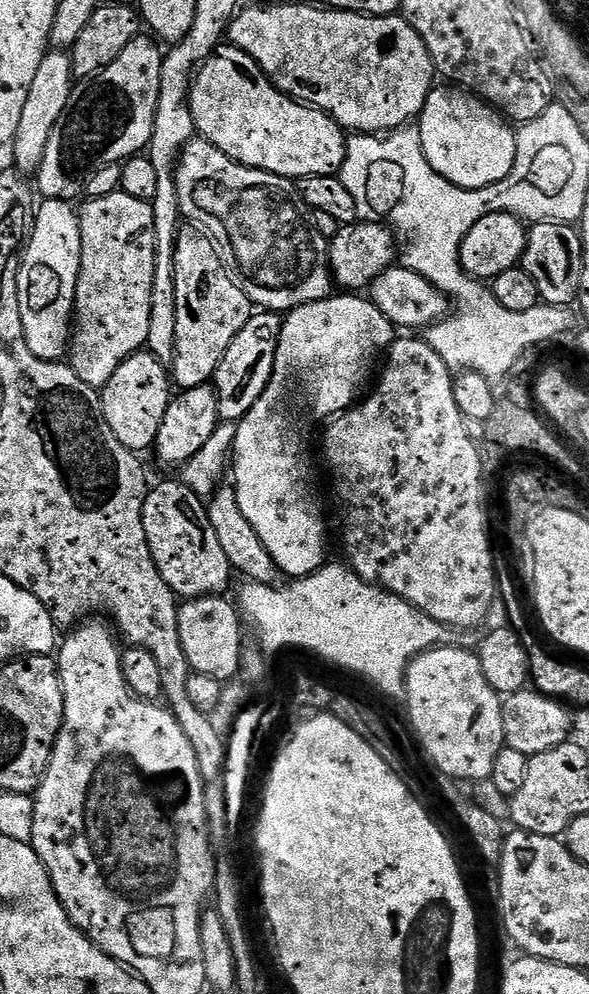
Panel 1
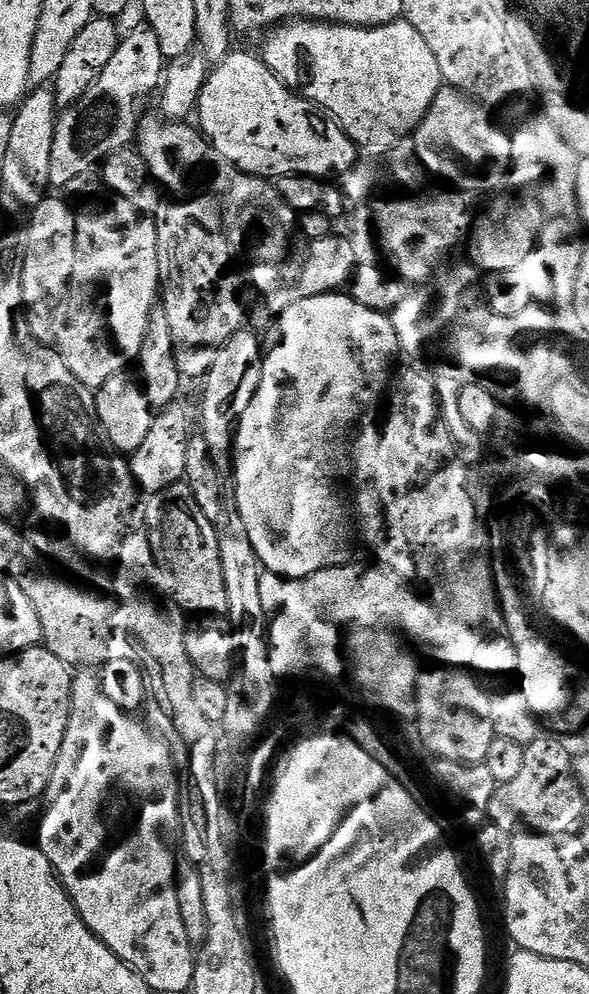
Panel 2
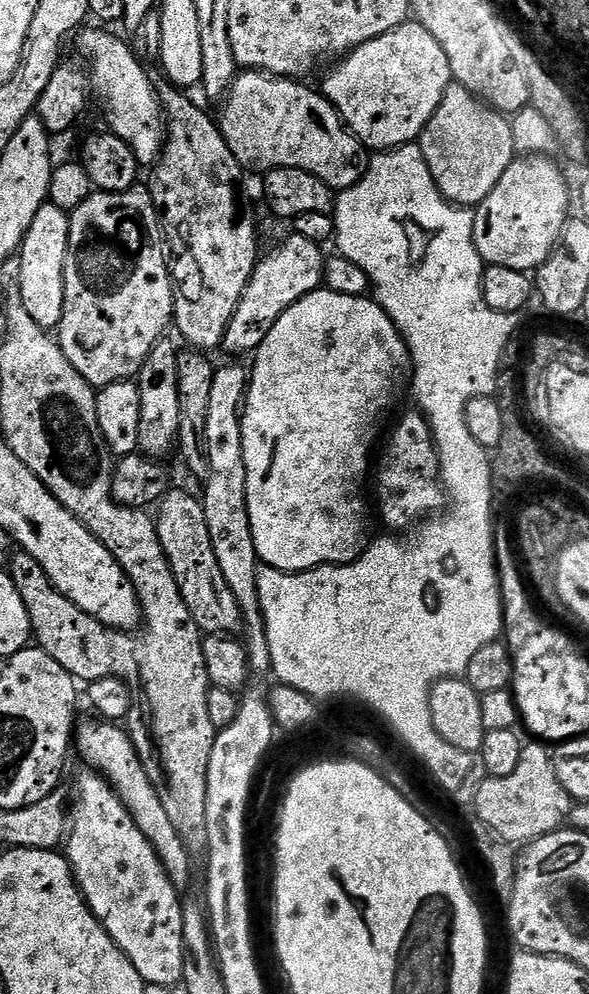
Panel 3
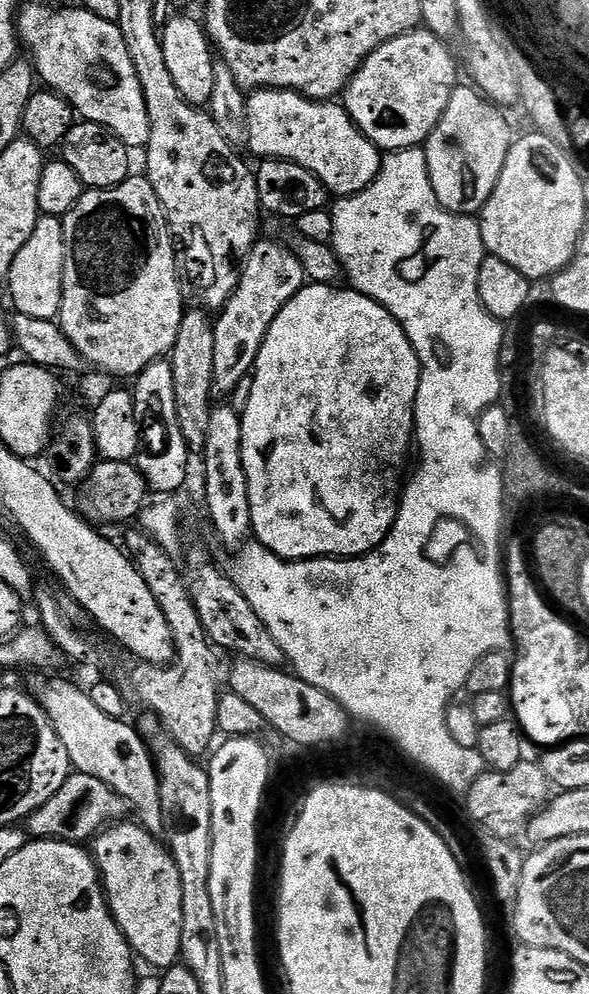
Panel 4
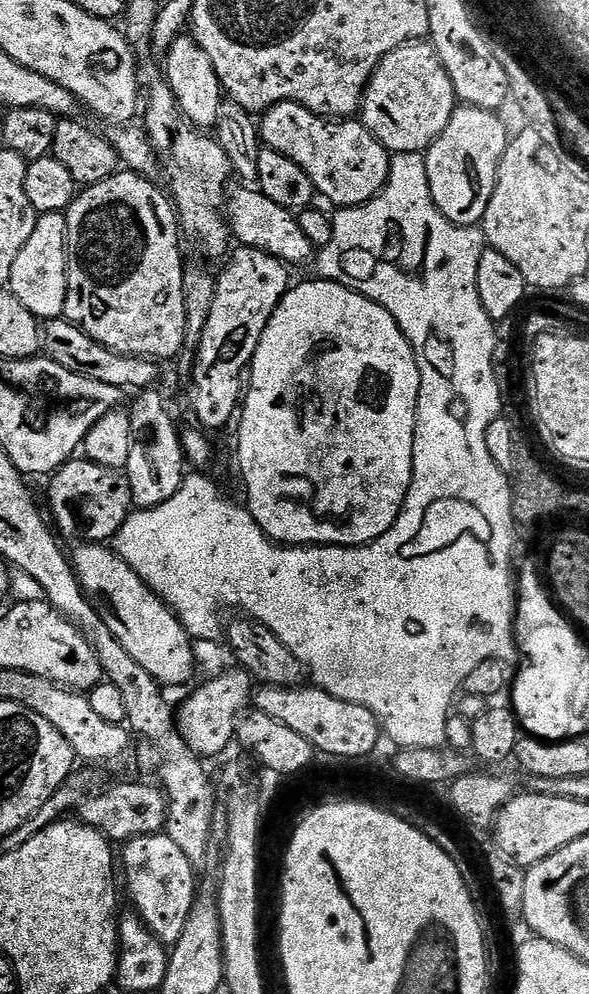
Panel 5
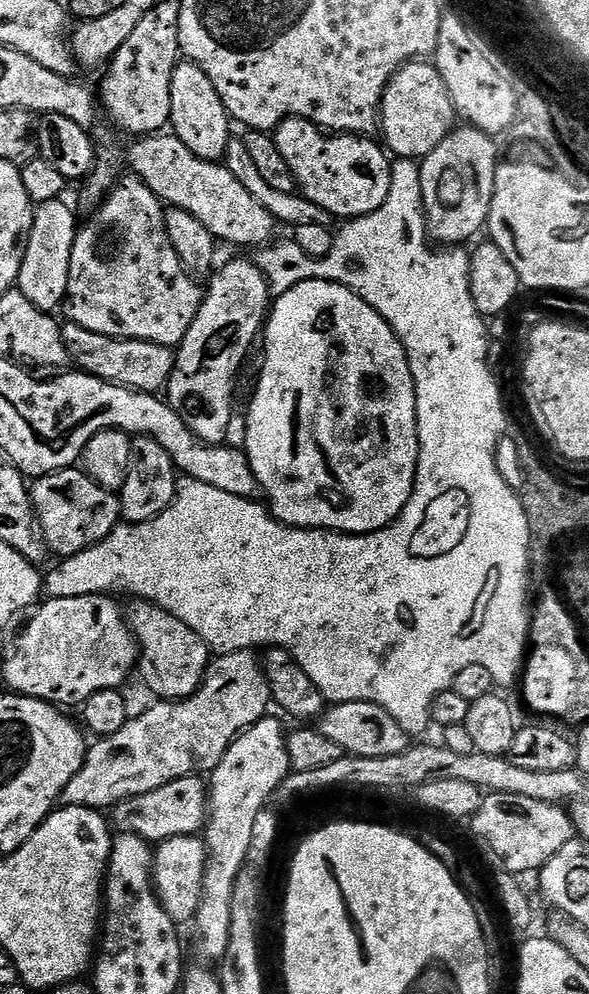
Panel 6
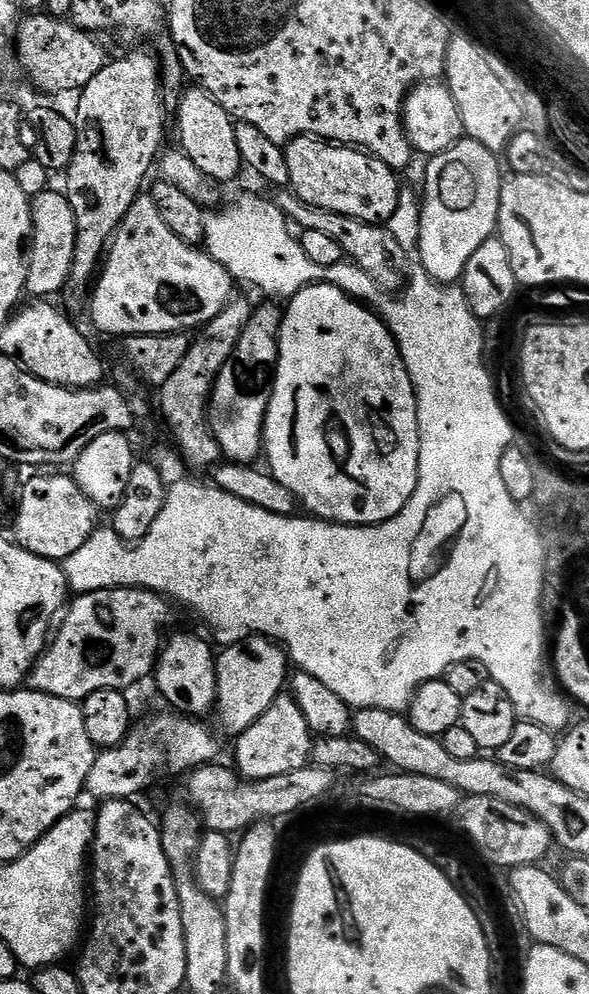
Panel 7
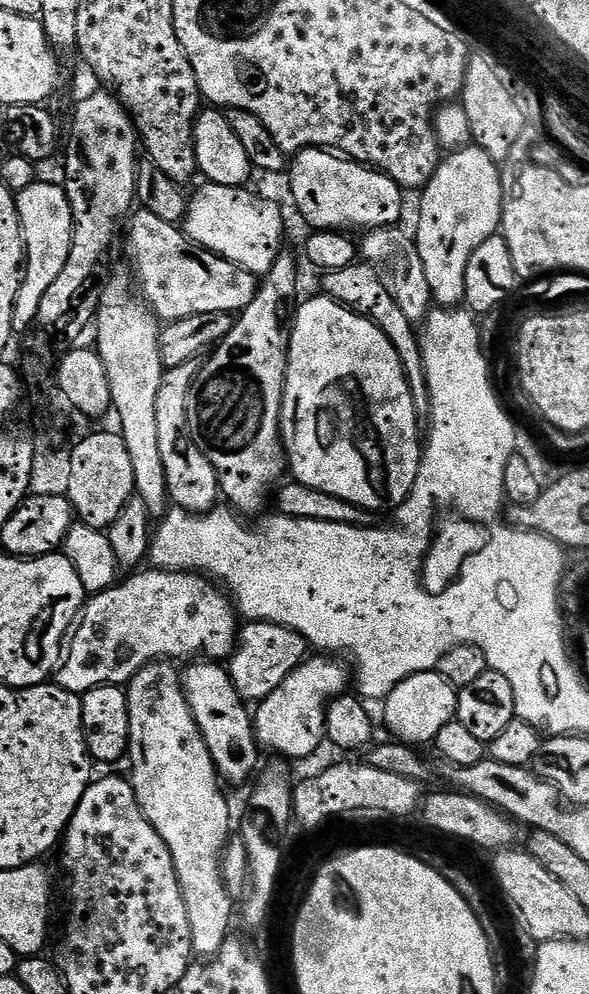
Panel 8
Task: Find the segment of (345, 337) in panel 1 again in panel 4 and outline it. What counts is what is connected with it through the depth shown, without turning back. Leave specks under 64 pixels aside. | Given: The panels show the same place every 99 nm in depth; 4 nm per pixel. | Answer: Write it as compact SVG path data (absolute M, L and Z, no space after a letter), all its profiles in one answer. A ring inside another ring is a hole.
M313 284L300 289L274 318L266 338L260 347L256 366L250 376L252 389L248 401L242 407L242 462L246 470L250 518L255 539L264 544L276 556L284 560L318 560L321 558L347 558L365 556L373 552L384 539L396 520L398 497L402 492L400 471L404 468L404 455L414 444L416 399L420 385L420 359L402 326L378 302L348 286Z

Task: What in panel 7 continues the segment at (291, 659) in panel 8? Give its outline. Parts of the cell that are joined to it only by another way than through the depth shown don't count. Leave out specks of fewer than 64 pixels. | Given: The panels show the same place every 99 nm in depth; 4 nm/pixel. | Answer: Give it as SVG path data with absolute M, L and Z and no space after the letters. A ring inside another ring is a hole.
M248 636L242 642L227 645L216 656L216 707L224 728L231 734L245 732L285 691L290 676L287 652L267 636Z

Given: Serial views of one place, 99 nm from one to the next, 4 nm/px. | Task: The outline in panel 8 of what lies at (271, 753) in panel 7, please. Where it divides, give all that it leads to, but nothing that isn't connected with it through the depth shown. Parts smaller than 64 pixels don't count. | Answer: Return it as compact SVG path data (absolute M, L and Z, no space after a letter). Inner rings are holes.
M312 654L301 662L294 671L264 700L259 701L258 707L254 712L254 727L256 730L256 742L261 749L268 748L280 758L287 758L289 761L304 760L307 756L312 756L323 745L326 740L324 727L326 726L326 710L328 703L335 696L343 696L350 688L350 668L347 663L343 664L343 659L337 658L332 654Z

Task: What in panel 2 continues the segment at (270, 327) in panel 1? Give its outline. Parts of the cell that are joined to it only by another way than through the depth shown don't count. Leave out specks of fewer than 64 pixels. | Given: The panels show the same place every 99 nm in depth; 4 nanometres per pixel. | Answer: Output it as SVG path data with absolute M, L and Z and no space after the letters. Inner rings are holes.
M248 331L236 332L234 338L230 338L230 342L226 342L226 346L222 346L222 350L218 350L218 358L214 358L214 366L210 366L207 376L203 377L202 380L202 384L204 384L204 405L201 403L198 408L198 424L202 429L208 452L222 470L227 469L227 464L229 467L233 463L236 426L240 423L240 415L244 413L246 406L250 406L250 398L254 398L254 394L262 382L266 348L265 345L260 345L260 340L254 333Z

